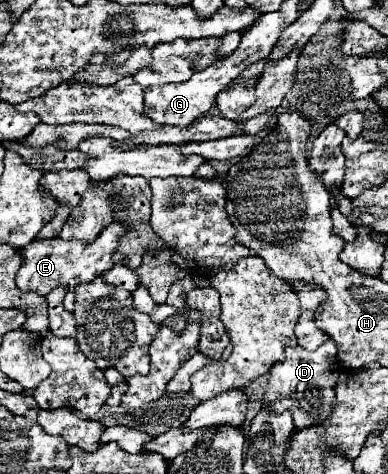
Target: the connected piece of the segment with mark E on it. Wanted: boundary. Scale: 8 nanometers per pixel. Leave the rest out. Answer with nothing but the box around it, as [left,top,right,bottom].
[17,220,129,294]

